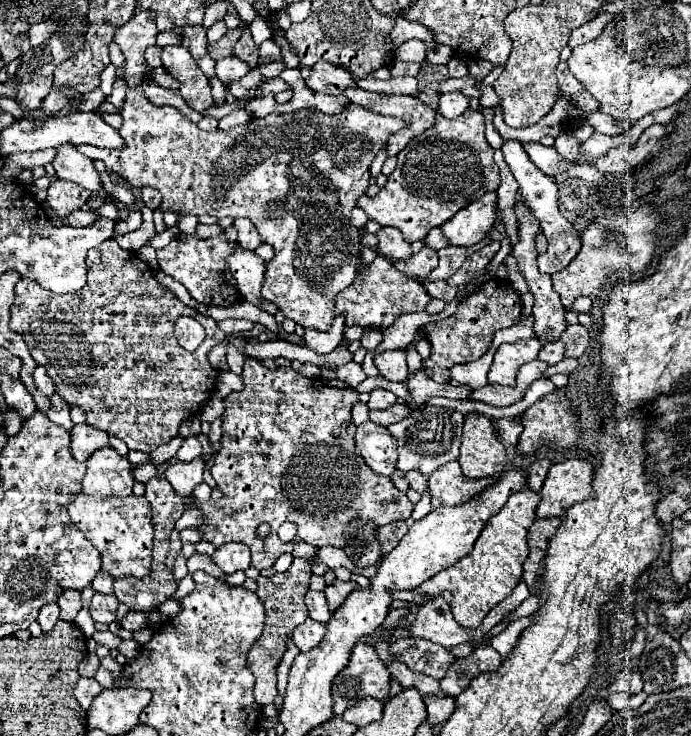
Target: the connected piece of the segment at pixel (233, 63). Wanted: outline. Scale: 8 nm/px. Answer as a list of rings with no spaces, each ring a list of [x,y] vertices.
[[[225,57],[225,59],[217,61],[215,73],[221,83],[231,85],[249,73],[249,65],[245,61],[241,61],[239,57]]]

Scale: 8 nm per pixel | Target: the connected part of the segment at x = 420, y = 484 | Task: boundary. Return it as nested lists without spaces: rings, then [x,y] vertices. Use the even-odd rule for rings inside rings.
[[[409,471],[405,479],[407,479],[409,485],[411,485],[415,491],[419,491],[419,493],[423,493],[425,487],[427,487],[427,477],[421,475],[421,473],[417,473],[417,471]]]

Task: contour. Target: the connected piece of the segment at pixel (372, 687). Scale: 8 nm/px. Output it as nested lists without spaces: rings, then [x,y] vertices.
[[[357,643],[351,651],[347,667],[333,679],[333,711],[341,715],[359,699],[373,697],[385,701],[389,697],[389,671],[379,661],[377,651],[367,643]]]

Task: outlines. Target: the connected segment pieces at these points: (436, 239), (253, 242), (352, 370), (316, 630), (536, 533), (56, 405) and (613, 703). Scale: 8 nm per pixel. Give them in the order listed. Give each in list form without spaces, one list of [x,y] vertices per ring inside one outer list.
[[[433,227],[433,231],[429,231],[429,235],[427,235],[427,239],[423,241],[427,247],[431,247],[431,249],[435,249],[435,251],[439,251],[439,249],[443,249],[443,247],[447,247],[449,243],[447,243],[447,239],[443,237],[443,233],[441,233],[441,229],[439,227]]]
[[[241,217],[235,219],[235,227],[239,231],[237,243],[241,247],[245,247],[245,249],[257,249],[263,243],[263,239],[257,233],[257,227],[253,227],[253,223],[249,219],[241,219]]]
[[[345,363],[345,365],[339,365],[339,367],[335,367],[333,369],[335,371],[335,377],[339,379],[339,381],[343,381],[343,383],[347,383],[349,387],[355,387],[355,385],[359,385],[367,375],[363,373],[363,369],[361,369],[361,365],[357,365],[357,363]]]
[[[307,619],[293,631],[293,641],[301,651],[309,651],[323,639],[323,635],[325,635],[325,623]]]
[[[549,517],[549,519],[537,519],[527,533],[527,541],[529,541],[529,549],[531,553],[539,553],[539,551],[547,551],[547,545],[551,541],[551,537],[555,535],[557,527],[561,525],[559,517]]]
[[[53,395],[53,399],[51,399],[51,409],[49,409],[47,417],[49,417],[53,423],[65,427],[67,431],[71,431],[73,425],[75,425],[75,423],[71,421],[71,417],[69,417],[69,403],[63,401],[59,395]]]
[[[611,693],[605,703],[611,707],[611,711],[621,711],[621,709],[629,709],[629,707],[637,707],[643,703],[647,695],[639,693],[639,695],[629,695],[629,693]]]

